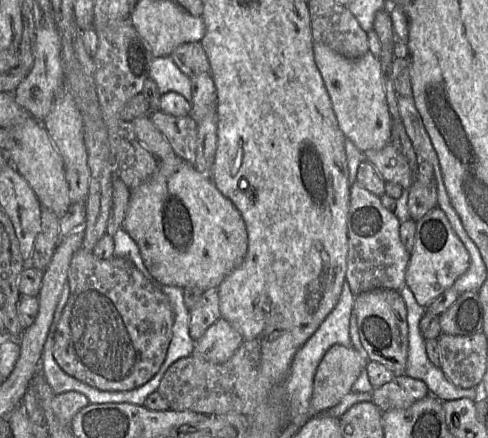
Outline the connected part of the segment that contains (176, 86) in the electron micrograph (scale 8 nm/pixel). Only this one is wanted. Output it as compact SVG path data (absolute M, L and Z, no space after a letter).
M171 56L154 57L149 77L156 83L160 94L177 92L189 102L192 98L191 78L175 64Z

